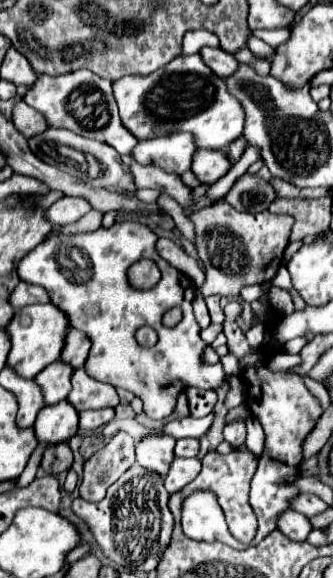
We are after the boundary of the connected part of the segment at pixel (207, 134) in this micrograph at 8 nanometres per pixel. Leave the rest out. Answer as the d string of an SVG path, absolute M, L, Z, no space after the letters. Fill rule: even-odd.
M199 54L187 56L187 58L177 56L167 66L163 66L161 70L157 70L153 74L147 74L147 76L125 76L125 78L119 78L113 84L113 92L115 92L115 100L119 104L121 120L123 120L127 130L137 140L167 136L167 132L191 132L193 134L193 142L195 142L197 148L225 150L225 146L229 146L229 142L239 138L241 132L243 132L245 112L243 112L241 104L237 102L237 98L233 98L225 90L223 80L217 74L213 74L213 70L209 70L199 60Z

